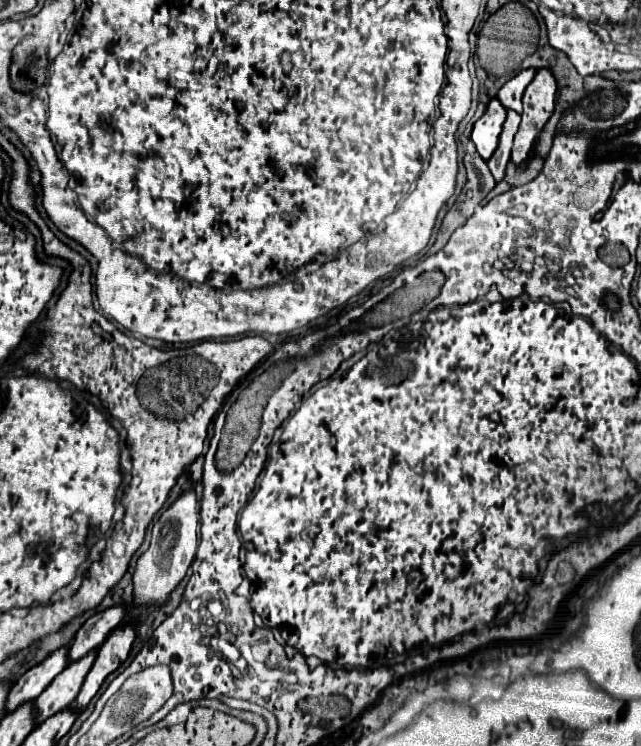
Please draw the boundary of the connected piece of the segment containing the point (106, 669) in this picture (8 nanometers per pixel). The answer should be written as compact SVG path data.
M127 625L123 629L115 629L107 637L107 641L103 643L103 647L99 649L99 653L95 657L95 663L91 665L91 669L89 669L89 673L85 677L85 683L83 683L79 695L69 705L69 709L83 711L89 705L89 701L95 697L95 693L99 691L99 687L105 681L105 677L109 673L113 673L127 659L135 637L137 637L137 627L135 625Z

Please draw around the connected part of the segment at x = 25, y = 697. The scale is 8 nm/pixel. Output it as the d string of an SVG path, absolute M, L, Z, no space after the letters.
M69 647L57 649L43 663L31 667L25 675L21 675L17 679L15 687L11 687L11 695L7 697L5 715L13 713L23 703L37 699L45 691L45 687L67 667L67 651L69 651Z

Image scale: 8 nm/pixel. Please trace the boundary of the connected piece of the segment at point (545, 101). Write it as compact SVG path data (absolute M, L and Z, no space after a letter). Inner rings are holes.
M539 69L531 85L527 87L523 95L523 115L521 125L515 135L515 145L511 159L519 165L527 159L535 137L543 129L543 125L549 121L553 107L555 107L555 95L557 95L557 83L549 69Z

